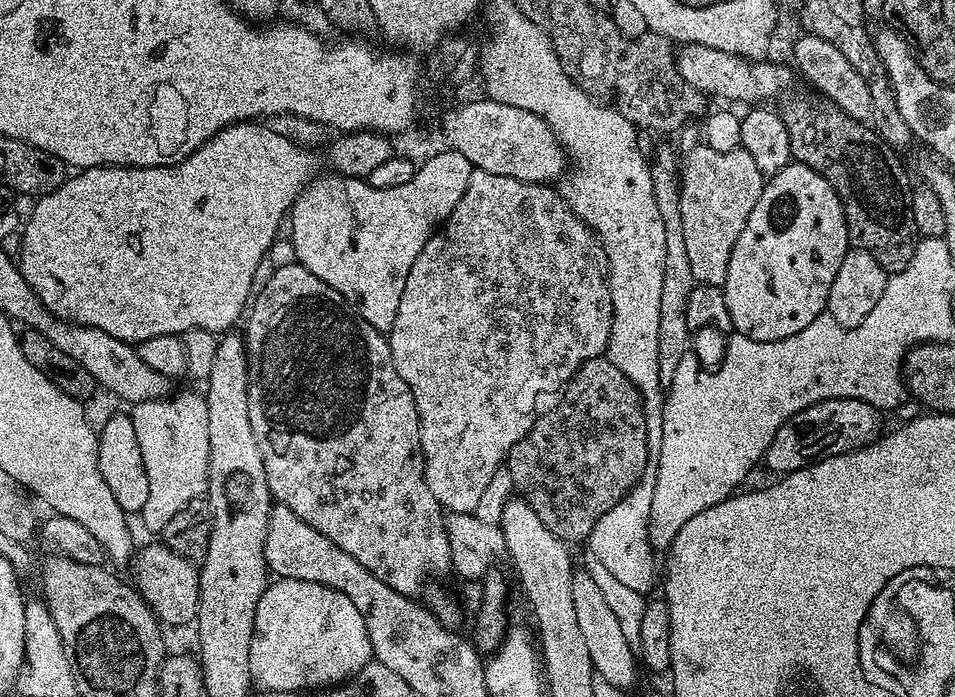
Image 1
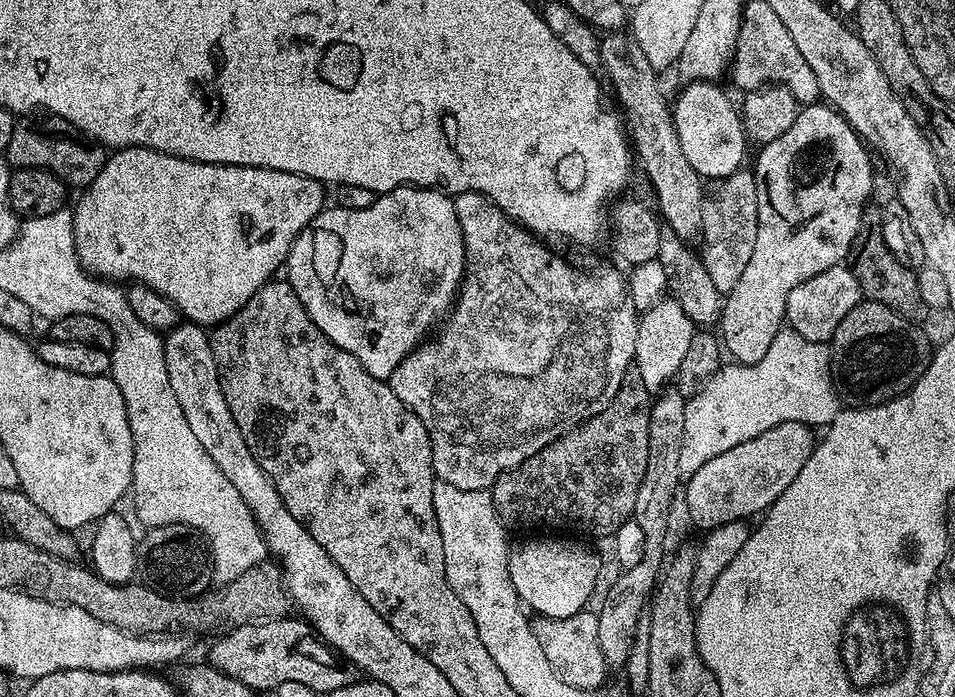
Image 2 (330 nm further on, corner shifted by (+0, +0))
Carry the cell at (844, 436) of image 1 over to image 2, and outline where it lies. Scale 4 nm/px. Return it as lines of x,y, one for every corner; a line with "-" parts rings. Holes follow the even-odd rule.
784,422
763,431
758,438
710,458
685,483
684,500
689,518
700,530
708,531
726,522
748,520
766,512
806,464
816,445
812,432
807,424

